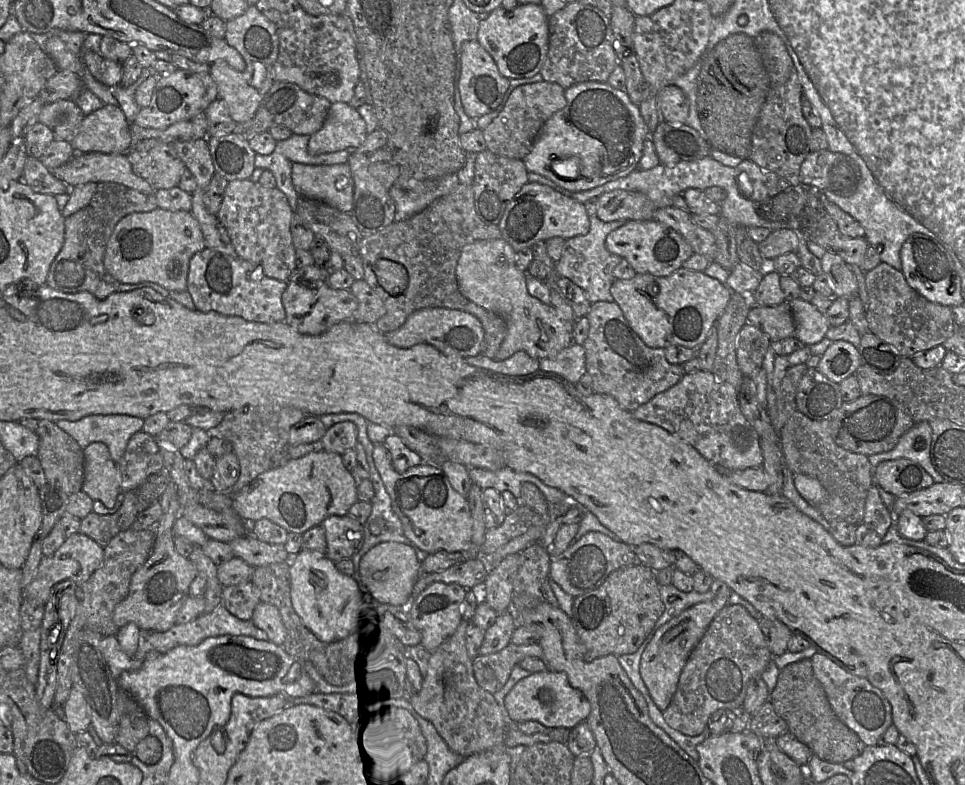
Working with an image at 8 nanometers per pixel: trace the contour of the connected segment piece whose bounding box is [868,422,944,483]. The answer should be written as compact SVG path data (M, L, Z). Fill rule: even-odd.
M918 422L901 437L894 449L885 453L868 456L873 482L878 464L883 461L900 458L910 459L918 463L933 478L934 482L944 482L931 463L931 441L932 429L929 422Z

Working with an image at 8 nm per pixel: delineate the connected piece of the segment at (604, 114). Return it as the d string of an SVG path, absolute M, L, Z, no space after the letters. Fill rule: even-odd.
M589 81L565 89L566 106L553 114L543 125L531 151L523 158L528 172L539 174L570 192L587 191L623 178L637 169L644 142L649 138L648 128L625 91L613 88L607 82ZM576 157L580 163L580 177L563 181L551 170L554 160Z

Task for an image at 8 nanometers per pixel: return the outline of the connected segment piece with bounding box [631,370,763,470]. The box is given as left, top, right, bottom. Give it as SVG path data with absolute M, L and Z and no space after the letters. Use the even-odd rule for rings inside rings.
M712 371L684 374L674 386L631 413L689 443L715 467L745 470L763 465L760 437L741 412L737 389L719 380Z

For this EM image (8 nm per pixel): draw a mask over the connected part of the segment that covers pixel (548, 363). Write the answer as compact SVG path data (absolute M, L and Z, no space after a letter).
M571 343L554 357L539 359L539 370L557 374L575 385L586 372L583 345Z

